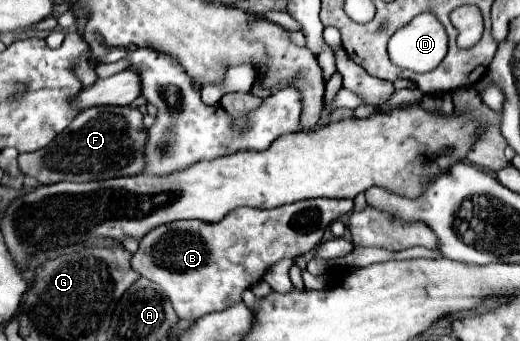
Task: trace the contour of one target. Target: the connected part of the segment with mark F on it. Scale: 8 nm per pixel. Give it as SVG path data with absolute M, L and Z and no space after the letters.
M96 105L84 109L64 133L60 133L44 149L22 153L18 157L20 171L36 181L50 185L58 181L106 181L114 177L130 177L142 173L146 129L142 125L142 113L130 105Z

